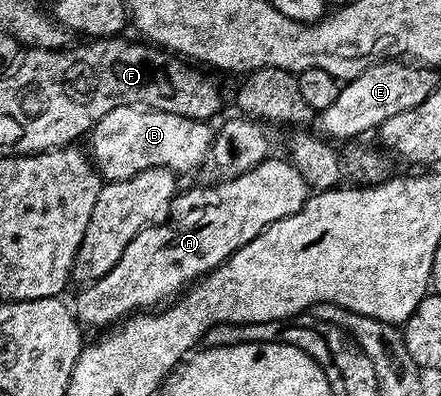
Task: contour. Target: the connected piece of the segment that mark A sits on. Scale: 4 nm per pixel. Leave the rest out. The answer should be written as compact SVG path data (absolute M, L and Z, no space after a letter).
M264 158L247 172L235 178L218 181L218 186L193 186L190 190L182 189L173 199L173 209L169 217L159 225L148 226L143 232L139 232L139 236L135 236L135 240L131 240L131 244L123 248L119 264L115 264L115 268L111 268L107 276L88 283L82 289L85 291L78 296L77 306L75 305L78 323L85 328L108 328L128 315L149 312L176 299L197 279L211 273L216 266L222 266L236 250L243 248L243 244L255 240L255 236L263 233L268 226L299 212L311 191L303 176L294 168L292 161L282 158Z

